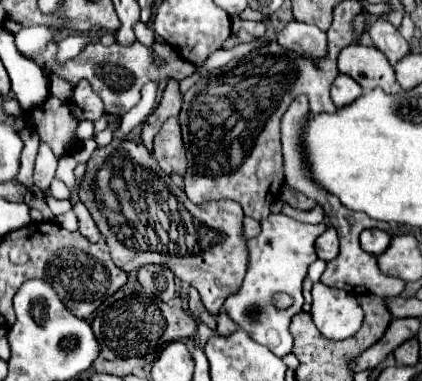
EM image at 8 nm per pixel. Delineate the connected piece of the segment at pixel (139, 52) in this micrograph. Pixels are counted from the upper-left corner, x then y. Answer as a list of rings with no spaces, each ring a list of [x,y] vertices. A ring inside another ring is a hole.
[[[52,41],[46,45],[46,51],[38,57],[34,57],[34,63],[46,73],[46,75],[58,75],[66,79],[68,83],[76,85],[78,81],[86,79],[90,81],[94,93],[104,101],[106,113],[110,115],[126,115],[138,101],[140,101],[140,89],[152,79],[164,81],[170,77],[178,77],[180,81],[194,73],[194,65],[186,61],[180,53],[176,53],[168,43],[154,43],[152,47],[144,47],[140,41],[134,41],[132,45],[120,45],[114,43],[110,47],[104,47],[102,43],[88,43],[80,55],[74,59],[68,59],[66,63],[56,61],[58,43]],[[154,57],[162,59],[162,65],[156,65]]]

